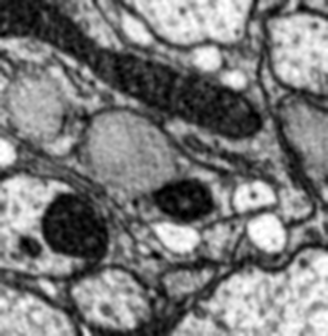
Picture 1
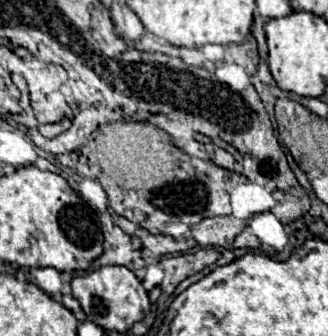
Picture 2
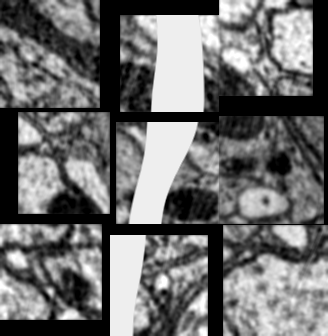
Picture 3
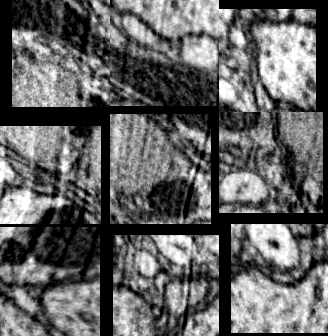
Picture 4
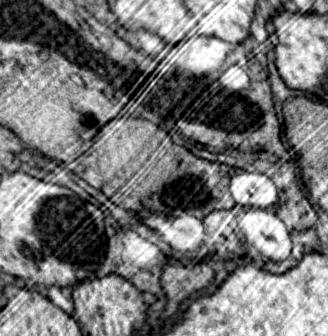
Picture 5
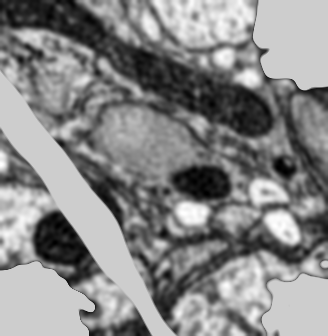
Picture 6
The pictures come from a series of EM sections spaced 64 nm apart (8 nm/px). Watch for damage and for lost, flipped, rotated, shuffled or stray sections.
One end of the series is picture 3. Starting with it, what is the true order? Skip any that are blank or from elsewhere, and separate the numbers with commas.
3, 2, 6, 1, 4, 5

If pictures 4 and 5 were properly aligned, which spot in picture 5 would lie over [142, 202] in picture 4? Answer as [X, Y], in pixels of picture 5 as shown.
[151, 203]

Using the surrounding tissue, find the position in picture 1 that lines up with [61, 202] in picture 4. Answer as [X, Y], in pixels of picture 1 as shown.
[63, 187]

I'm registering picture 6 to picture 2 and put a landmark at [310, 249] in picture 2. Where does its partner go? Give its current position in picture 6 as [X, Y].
[323, 244]

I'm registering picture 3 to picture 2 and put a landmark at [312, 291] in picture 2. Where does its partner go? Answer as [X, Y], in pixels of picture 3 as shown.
[321, 291]

